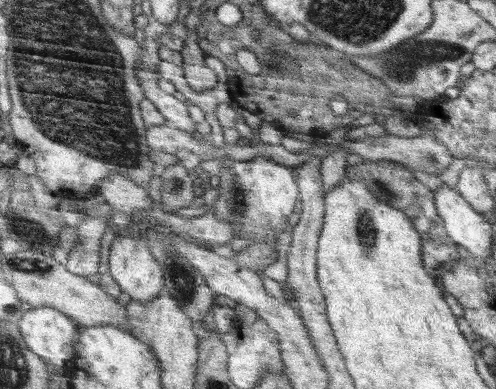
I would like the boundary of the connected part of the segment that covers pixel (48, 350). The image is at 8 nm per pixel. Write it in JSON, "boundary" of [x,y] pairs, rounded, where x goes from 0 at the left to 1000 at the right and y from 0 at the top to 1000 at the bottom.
{"boundary":[[[101,787],[60,792],[36,820],[34,841],[58,902],[77,913],[109,954],[131,946],[135,931],[149,913],[149,877],[157,871],[153,841],[145,835],[145,817],[121,797]]]}

